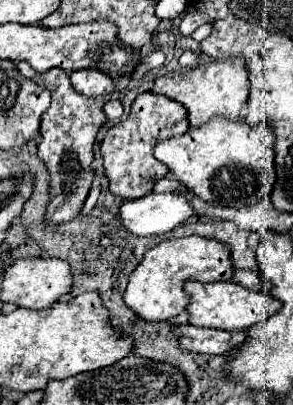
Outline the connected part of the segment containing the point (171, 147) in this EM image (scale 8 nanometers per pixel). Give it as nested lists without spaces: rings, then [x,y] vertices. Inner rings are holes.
[[[216,116],[200,128],[190,128],[186,136],[162,140],[154,148],[154,156],[168,166],[178,182],[214,206],[252,206],[260,198],[266,198],[276,182],[274,132],[268,124],[250,128],[242,120],[230,122]]]

